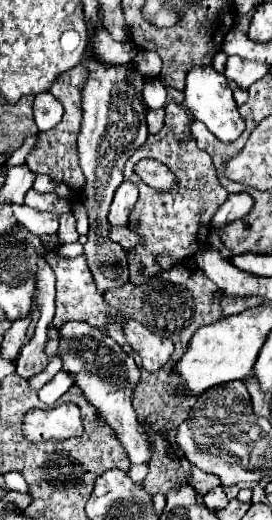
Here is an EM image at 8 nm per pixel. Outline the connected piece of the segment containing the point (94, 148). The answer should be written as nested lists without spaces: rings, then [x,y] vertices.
[[[88,55],[90,77],[82,91],[84,123],[80,129],[80,167],[84,171],[86,183],[82,187],[82,203],[88,211],[90,231],[88,243],[84,245],[84,255],[88,267],[94,275],[100,293],[118,289],[128,281],[128,263],[120,243],[110,239],[108,207],[112,203],[114,191],[122,183],[122,169],[130,155],[146,141],[146,111],[134,97],[134,87],[128,81],[128,69],[102,65]]]

